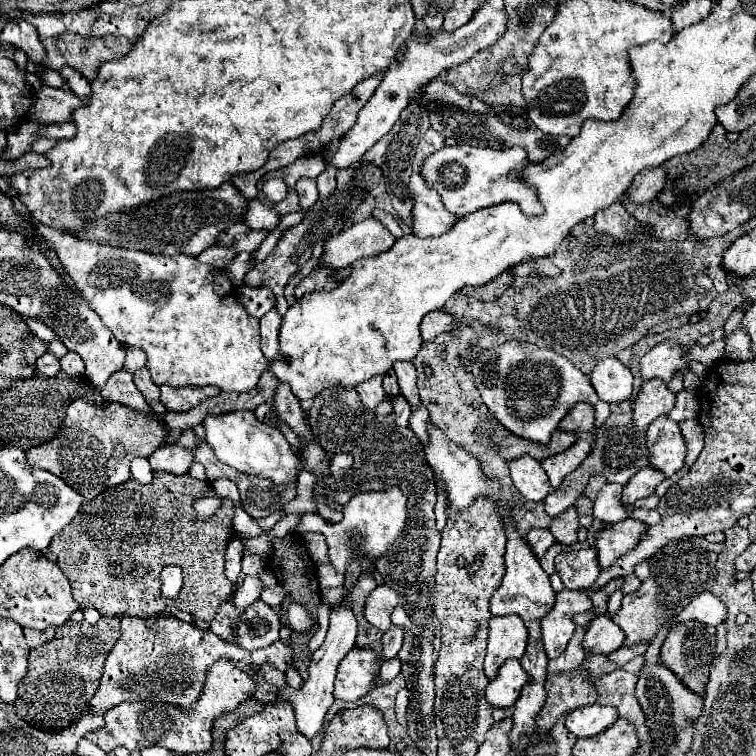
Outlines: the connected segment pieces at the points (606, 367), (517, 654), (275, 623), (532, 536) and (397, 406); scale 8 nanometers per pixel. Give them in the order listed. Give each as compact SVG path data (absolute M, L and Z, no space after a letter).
M608 358L608 360L600 360L592 374L590 374L590 382L596 390L596 394L608 402L608 404L622 404L626 400L630 400L632 394L632 372L618 362L616 358Z
M518 614L492 616L488 630L488 650L484 658L484 672L492 680L498 672L498 666L506 658L522 658L528 644L526 624Z
M258 600L244 612L244 618L240 618L238 622L238 646L246 650L270 646L278 640L280 626L282 622L274 608Z
M530 530L528 534L526 534L526 540L528 540L528 544L530 544L530 548L534 550L534 554L538 556L538 558L542 558L544 556L544 552L554 544L554 536L550 534L550 530Z
M400 396L394 398L394 422L396 426L406 428L408 426L408 418L410 418L410 404Z

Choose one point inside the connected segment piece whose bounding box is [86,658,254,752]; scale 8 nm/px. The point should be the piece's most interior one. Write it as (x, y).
(133, 725)

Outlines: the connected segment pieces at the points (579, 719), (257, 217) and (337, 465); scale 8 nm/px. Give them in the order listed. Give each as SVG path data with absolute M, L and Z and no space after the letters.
M592 704L592 706L584 706L584 708L572 710L566 716L564 724L568 726L568 730L572 734L582 738L582 736L594 736L594 734L606 730L616 720L618 720L618 712L616 712L614 706Z
M250 200L248 204L248 212L246 212L246 224L252 226L254 230L274 230L278 224L278 216L274 214L274 210L270 210L268 206L264 206L258 200Z
M342 452L342 454L334 454L332 460L330 460L330 474L336 476L336 474L348 470L350 466L352 466L352 456L350 456L350 454L346 454L346 452Z

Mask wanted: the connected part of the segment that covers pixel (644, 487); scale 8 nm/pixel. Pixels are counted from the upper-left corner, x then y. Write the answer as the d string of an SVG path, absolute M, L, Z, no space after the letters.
M646 466L644 470L640 470L640 472L624 486L624 492L622 492L622 502L624 502L624 506L628 508L628 506L634 504L636 500L654 494L654 488L656 488L664 478L666 478L666 476L660 474L660 470L656 470L656 468L652 468L652 466Z

